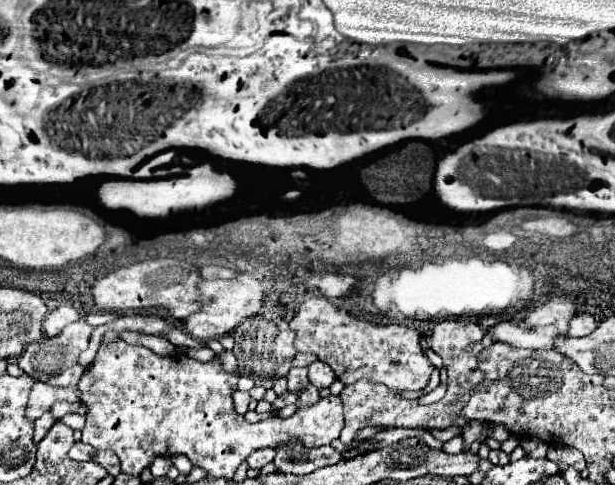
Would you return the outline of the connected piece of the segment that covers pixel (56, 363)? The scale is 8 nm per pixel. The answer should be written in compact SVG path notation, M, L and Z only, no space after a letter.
M85 318L69 324L59 336L45 338L43 342L33 342L19 356L19 368L33 376L35 380L47 380L61 374L63 370L75 366L79 352L89 346L89 336L93 326Z

